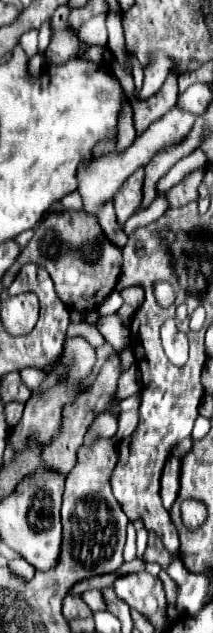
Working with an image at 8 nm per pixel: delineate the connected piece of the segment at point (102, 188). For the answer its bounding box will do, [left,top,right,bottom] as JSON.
[78,107,196,219]

